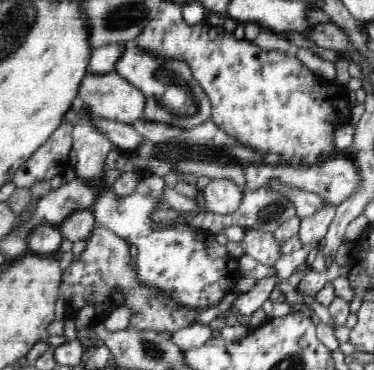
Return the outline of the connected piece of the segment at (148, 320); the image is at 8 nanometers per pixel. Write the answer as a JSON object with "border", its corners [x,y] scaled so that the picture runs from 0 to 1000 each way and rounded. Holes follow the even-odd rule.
{"border":[[[251,611],[233,662],[211,695],[193,703],[187,719],[168,735],[158,797],[171,803],[176,827],[195,843],[214,843],[238,819],[251,830],[257,849],[246,857],[241,878],[275,870],[305,832],[337,830],[350,838],[342,886],[388,895],[409,892],[463,905],[489,884],[527,876],[532,841],[513,827],[492,827],[441,800],[425,778],[377,768],[366,757],[366,708],[350,697],[348,659],[337,646],[318,641],[307,627],[281,611]],[[302,797],[324,797],[329,814],[313,822]]]}

